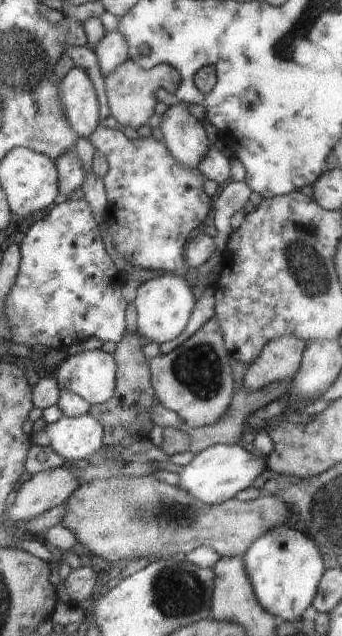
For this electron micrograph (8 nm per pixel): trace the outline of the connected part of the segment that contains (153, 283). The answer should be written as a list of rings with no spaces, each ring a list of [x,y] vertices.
[[[167,273],[148,279],[138,286],[136,293],[133,302],[137,311],[137,332],[159,345],[172,341],[184,331],[197,302],[192,287],[180,274]]]

